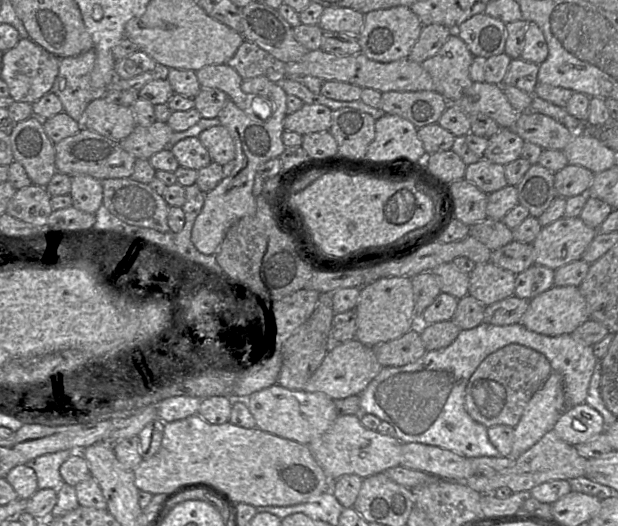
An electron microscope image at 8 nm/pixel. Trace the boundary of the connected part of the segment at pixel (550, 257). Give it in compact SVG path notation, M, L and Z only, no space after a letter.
M562 217L543 226L531 244L534 263L556 270L580 260L597 233L580 217Z

